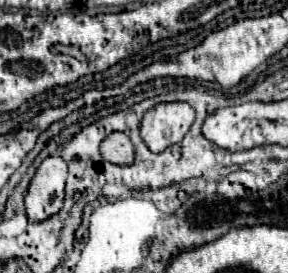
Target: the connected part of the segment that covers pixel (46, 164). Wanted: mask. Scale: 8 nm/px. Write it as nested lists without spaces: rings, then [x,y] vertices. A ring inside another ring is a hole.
[[[60,155],[46,157],[36,169],[26,193],[26,213],[30,221],[44,221],[62,209],[66,173],[68,165]]]

